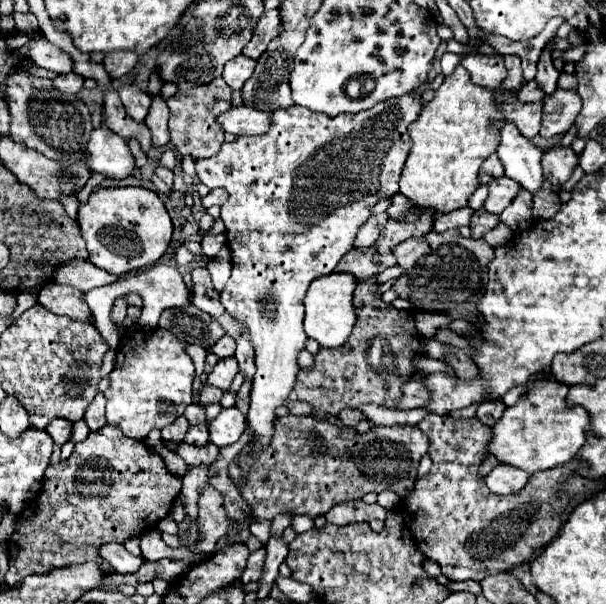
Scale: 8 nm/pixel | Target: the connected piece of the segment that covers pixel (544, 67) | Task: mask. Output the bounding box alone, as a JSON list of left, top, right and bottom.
[535,46,559,94]

